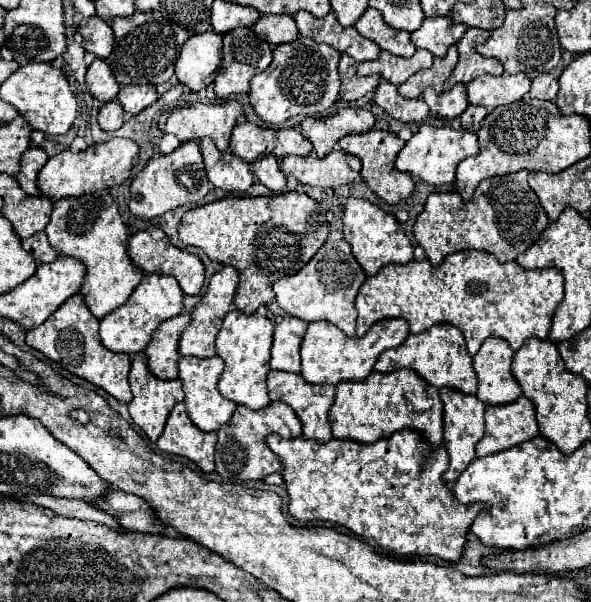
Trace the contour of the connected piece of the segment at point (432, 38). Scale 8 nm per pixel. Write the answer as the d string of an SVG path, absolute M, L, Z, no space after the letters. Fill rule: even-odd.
M436 16L436 20L426 18L424 24L412 32L412 44L442 58L446 56L446 50L466 34L466 30L468 26L452 24L448 16Z

